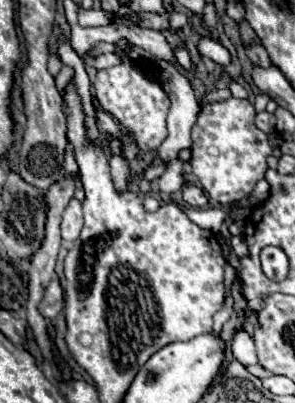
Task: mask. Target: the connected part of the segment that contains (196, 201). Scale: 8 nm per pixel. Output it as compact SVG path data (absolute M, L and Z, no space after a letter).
M185 186L183 188L183 200L193 208L205 208L207 206L207 196L199 186Z

